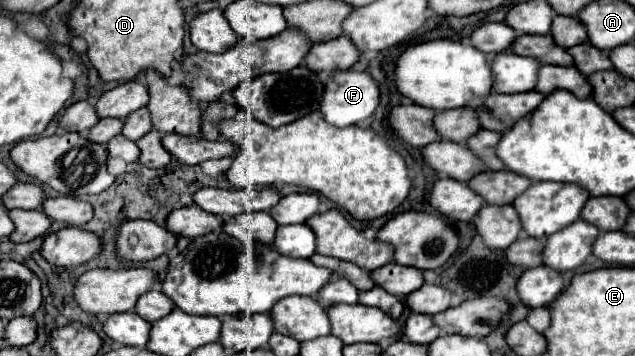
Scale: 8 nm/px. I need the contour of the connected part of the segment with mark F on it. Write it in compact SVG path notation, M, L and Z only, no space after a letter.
M344 70L336 72L334 78L326 82L320 112L332 126L352 126L370 118L378 104L380 92L372 76L366 72Z

